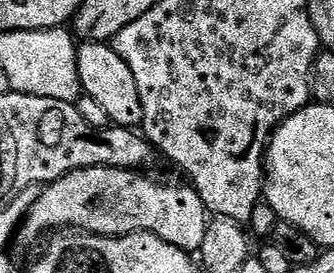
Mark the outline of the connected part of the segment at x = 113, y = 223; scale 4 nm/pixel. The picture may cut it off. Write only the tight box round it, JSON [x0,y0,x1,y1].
[21,166,204,252]

